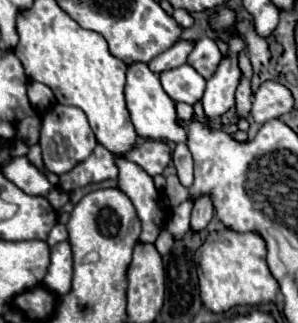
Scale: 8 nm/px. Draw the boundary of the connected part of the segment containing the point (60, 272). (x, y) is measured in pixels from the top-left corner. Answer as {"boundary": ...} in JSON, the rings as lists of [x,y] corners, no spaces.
{"boundary":[[[60,242],[50,252],[50,268],[44,278],[44,286],[62,296],[70,290],[72,282],[72,250],[68,242]]]}

